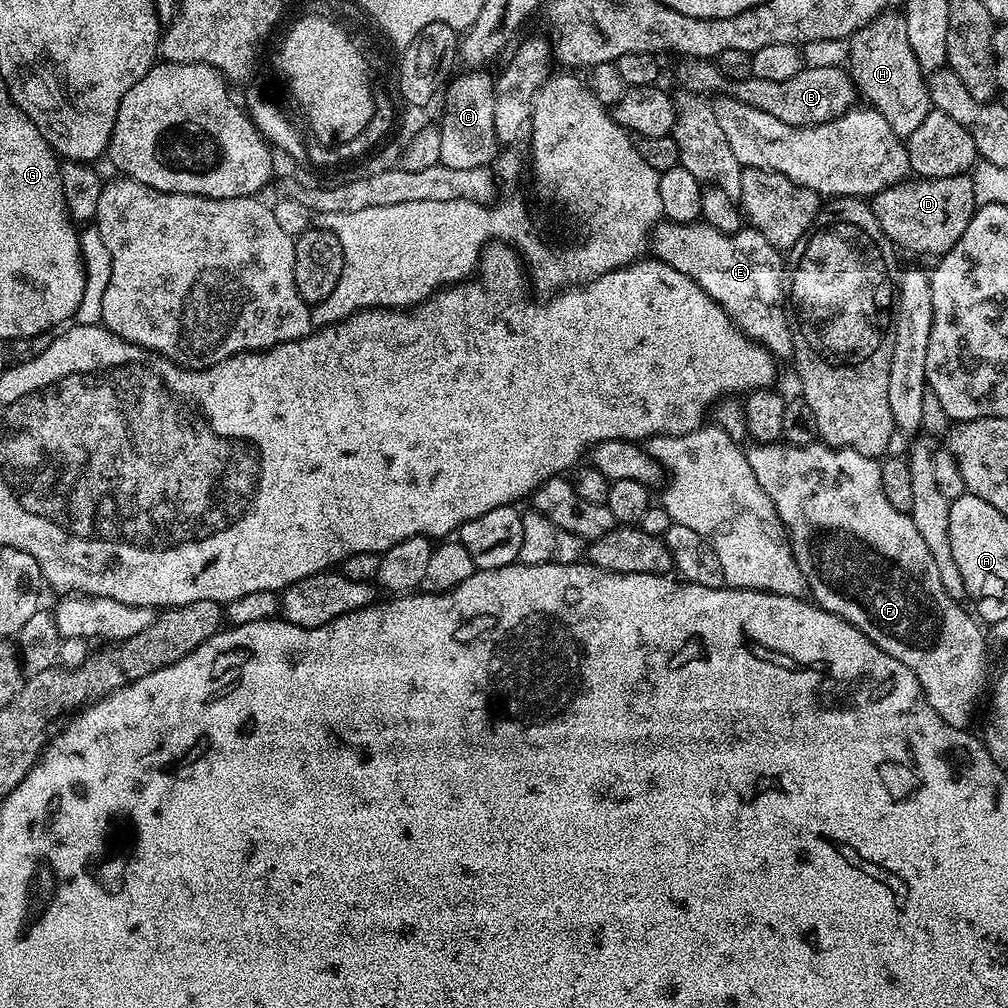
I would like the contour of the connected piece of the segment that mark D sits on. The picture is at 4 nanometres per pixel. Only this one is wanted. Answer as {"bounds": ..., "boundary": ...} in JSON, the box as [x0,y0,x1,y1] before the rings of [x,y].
{"bounds":[870,174,978,258],"boundary":[[[965,174],[937,180],[905,178],[871,197],[870,207],[886,238],[897,249],[905,248],[920,256],[939,258],[952,249],[962,234],[966,234],[966,226],[970,226],[970,218],[974,218],[978,205],[972,177]]]}

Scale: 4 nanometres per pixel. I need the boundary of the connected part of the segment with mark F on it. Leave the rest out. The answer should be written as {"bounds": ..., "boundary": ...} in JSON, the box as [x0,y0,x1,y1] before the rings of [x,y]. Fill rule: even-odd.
{"bounds":[747,442,990,729],"boundary":[[[783,442],[753,443],[751,447],[747,449],[750,470],[754,470],[754,478],[758,478],[758,486],[762,486],[762,490],[766,490],[770,502],[774,502],[774,510],[778,514],[778,518],[784,523],[788,534],[788,543],[792,546],[792,556],[796,559],[798,570],[802,570],[810,596],[812,592],[811,599],[827,612],[833,612],[835,616],[841,616],[846,622],[853,624],[858,631],[866,634],[866,638],[870,638],[870,642],[874,642],[882,651],[890,654],[890,658],[902,662],[902,666],[906,666],[914,674],[914,678],[918,678],[927,707],[934,709],[950,726],[967,729],[968,723],[972,720],[972,707],[979,702],[980,695],[985,695],[986,685],[990,680],[990,674],[988,676],[989,641],[986,639],[985,629],[978,623],[977,617],[969,609],[968,613],[966,609],[962,608],[964,606],[961,601],[950,598],[950,594],[946,594],[946,586],[942,586],[938,566],[934,566],[934,558],[930,558],[930,549],[922,539],[922,534],[918,534],[918,526],[914,526],[911,515],[902,510],[894,510],[894,506],[890,506],[890,502],[882,490],[881,461],[874,456],[858,454],[858,450],[831,448],[830,445],[823,442],[806,445]]]}

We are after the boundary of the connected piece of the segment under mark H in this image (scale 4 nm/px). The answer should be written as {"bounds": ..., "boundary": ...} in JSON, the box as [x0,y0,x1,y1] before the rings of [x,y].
{"bounds":[846,10,930,138],"boundary":[[[896,10],[880,12],[868,25],[853,33],[846,45],[847,67],[857,93],[863,99],[865,96],[868,99],[865,101],[886,118],[896,135],[907,138],[914,134],[930,110],[930,101],[928,81],[920,71],[918,58],[914,58],[914,50],[910,50],[903,15]]]}

